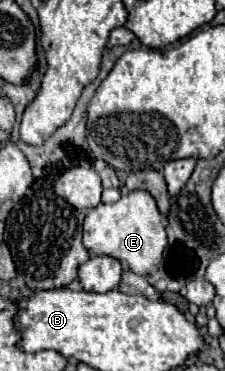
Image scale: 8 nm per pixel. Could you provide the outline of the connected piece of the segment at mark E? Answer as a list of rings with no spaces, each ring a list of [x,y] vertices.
[[[132,190],[114,204],[100,204],[92,208],[84,220],[84,246],[88,252],[94,256],[114,256],[136,274],[152,274],[162,260],[166,244],[168,236],[162,214],[146,190]]]

